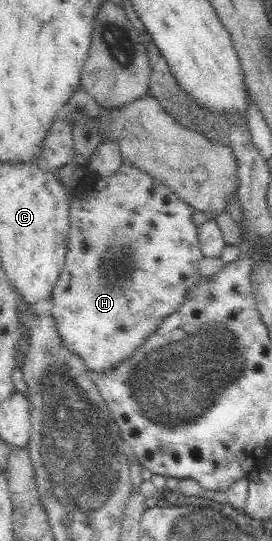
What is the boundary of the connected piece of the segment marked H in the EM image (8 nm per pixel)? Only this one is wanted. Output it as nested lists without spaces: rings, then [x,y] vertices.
[[[128,158],[122,159],[121,167],[118,167],[117,171],[113,171],[109,175],[99,175],[99,179],[95,179],[95,187],[92,192],[87,192],[85,195],[75,194],[72,197],[67,193],[67,199],[69,202],[68,251],[65,269],[61,271],[57,285],[52,291],[52,316],[55,329],[62,337],[63,345],[70,352],[79,355],[89,371],[103,374],[132,358],[134,353],[160,328],[165,319],[169,319],[177,311],[181,311],[181,307],[189,301],[189,296],[194,289],[205,281],[199,271],[201,259],[205,256],[203,256],[199,240],[199,226],[195,223],[196,209],[183,199],[171,185]]]

